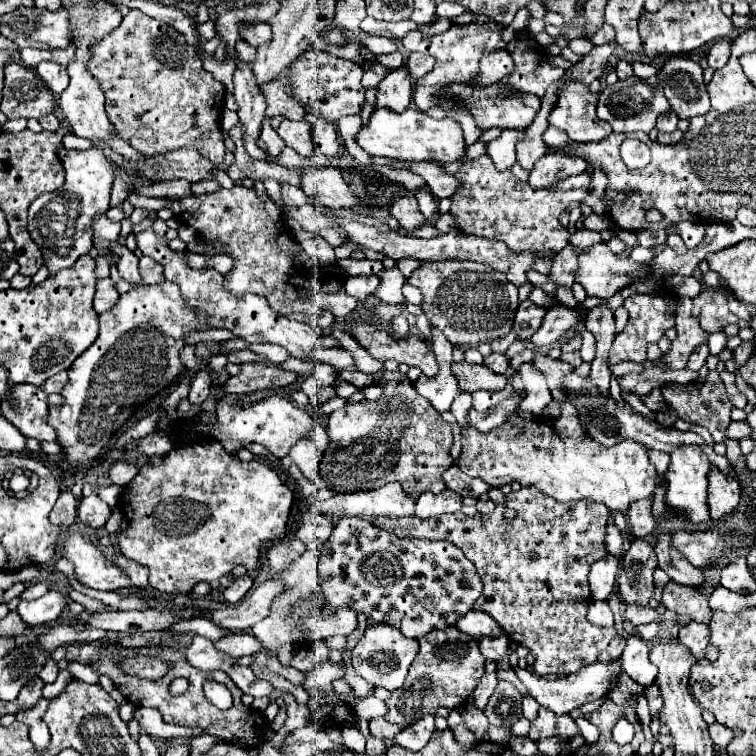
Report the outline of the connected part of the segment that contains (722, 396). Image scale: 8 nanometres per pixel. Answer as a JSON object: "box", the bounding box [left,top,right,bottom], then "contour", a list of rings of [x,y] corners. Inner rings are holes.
{"box":[661,371,733,442],"contour":[[[709,371],[703,384],[697,386],[695,390],[679,390],[679,388],[673,388],[673,386],[661,386],[663,390],[663,398],[665,402],[677,412],[679,418],[683,418],[685,422],[695,424],[697,426],[705,426],[713,440],[715,442],[721,442],[725,438],[725,430],[731,422],[731,410],[733,410],[733,404],[729,402],[727,394],[725,394],[725,386],[721,382],[719,373],[716,371]]]}

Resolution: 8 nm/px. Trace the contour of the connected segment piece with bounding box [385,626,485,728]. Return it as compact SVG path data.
M455 626L425 634L419 640L419 646L421 646L419 654L413 660L413 666L409 666L405 684L395 692L391 692L391 696L385 700L389 708L385 720L397 724L399 728L407 728L413 722L421 720L423 716L435 714L439 706L451 710L457 708L459 704L465 704L485 672L483 668L485 658L479 650L479 642L469 638L465 632L457 630Z

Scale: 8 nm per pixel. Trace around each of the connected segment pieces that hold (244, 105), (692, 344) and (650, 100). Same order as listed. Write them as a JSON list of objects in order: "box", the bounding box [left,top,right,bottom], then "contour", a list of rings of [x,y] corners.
[{"box":[233,62,267,160],"contour":[[[249,62],[237,64],[233,72],[235,84],[235,100],[237,100],[238,117],[244,129],[244,141],[247,154],[257,160],[265,160],[267,154],[257,146],[256,141],[260,136],[261,124],[265,117],[265,98],[259,92],[257,80],[253,78],[253,70]]]},{"box":[660,298,707,369],"contour":[[[691,298],[677,300],[677,338],[671,342],[669,354],[665,354],[660,360],[664,369],[686,368],[689,354],[697,348],[697,344],[707,340],[707,334],[699,326],[699,320],[691,316],[691,310],[693,310]]]},{"box":[597,76,671,134],"contour":[[[631,76],[627,80],[619,80],[613,86],[607,86],[599,94],[599,106],[597,106],[597,116],[613,126],[613,132],[645,132],[649,134],[655,128],[655,122],[661,114],[667,114],[671,110],[669,100],[663,94],[663,86],[659,86],[659,80],[653,78],[637,78]]]}]

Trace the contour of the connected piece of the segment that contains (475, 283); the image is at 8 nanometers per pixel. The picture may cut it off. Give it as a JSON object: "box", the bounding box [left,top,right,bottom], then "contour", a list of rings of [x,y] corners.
{"box":[411,260,519,346],"contour":[[[451,260],[447,274],[439,270],[439,262],[421,262],[411,274],[411,284],[423,294],[423,308],[433,326],[437,326],[451,344],[475,346],[479,342],[491,342],[503,338],[513,328],[513,314],[519,306],[517,288],[493,268],[477,268],[485,274],[475,272],[475,266],[463,264],[463,260]]]}

